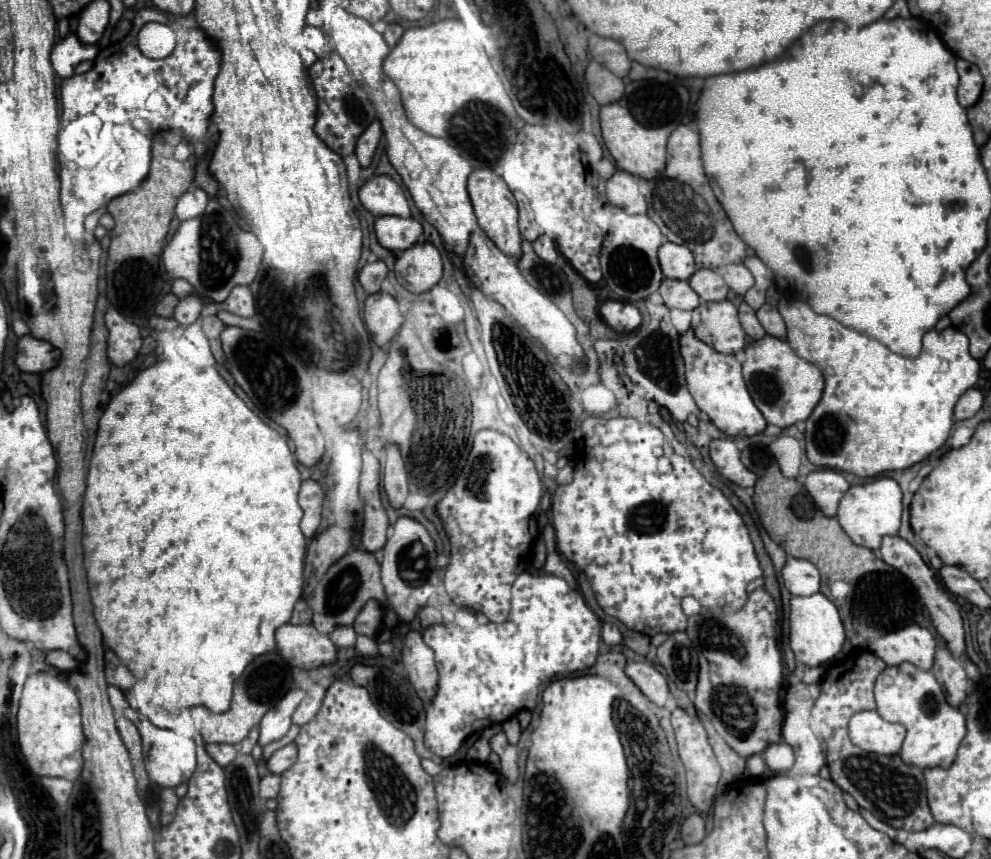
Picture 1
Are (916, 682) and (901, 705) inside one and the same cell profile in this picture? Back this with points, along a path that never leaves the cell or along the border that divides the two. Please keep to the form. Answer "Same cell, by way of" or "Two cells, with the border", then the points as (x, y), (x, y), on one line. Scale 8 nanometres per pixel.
Same cell, by way of (908, 692)

